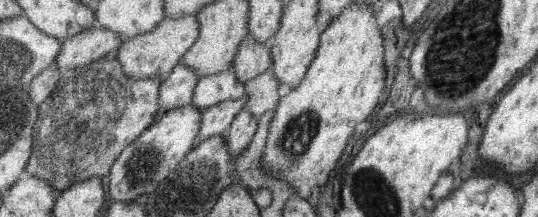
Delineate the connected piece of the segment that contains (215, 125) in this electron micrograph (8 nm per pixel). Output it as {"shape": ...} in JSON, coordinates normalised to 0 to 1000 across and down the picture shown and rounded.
{"shape":[[[433,461],[394,484],[377,512],[377,571],[372,618],[362,645],[366,677],[375,650],[383,654],[392,627],[418,627],[429,599],[439,525],[450,502],[452,475]]]}

